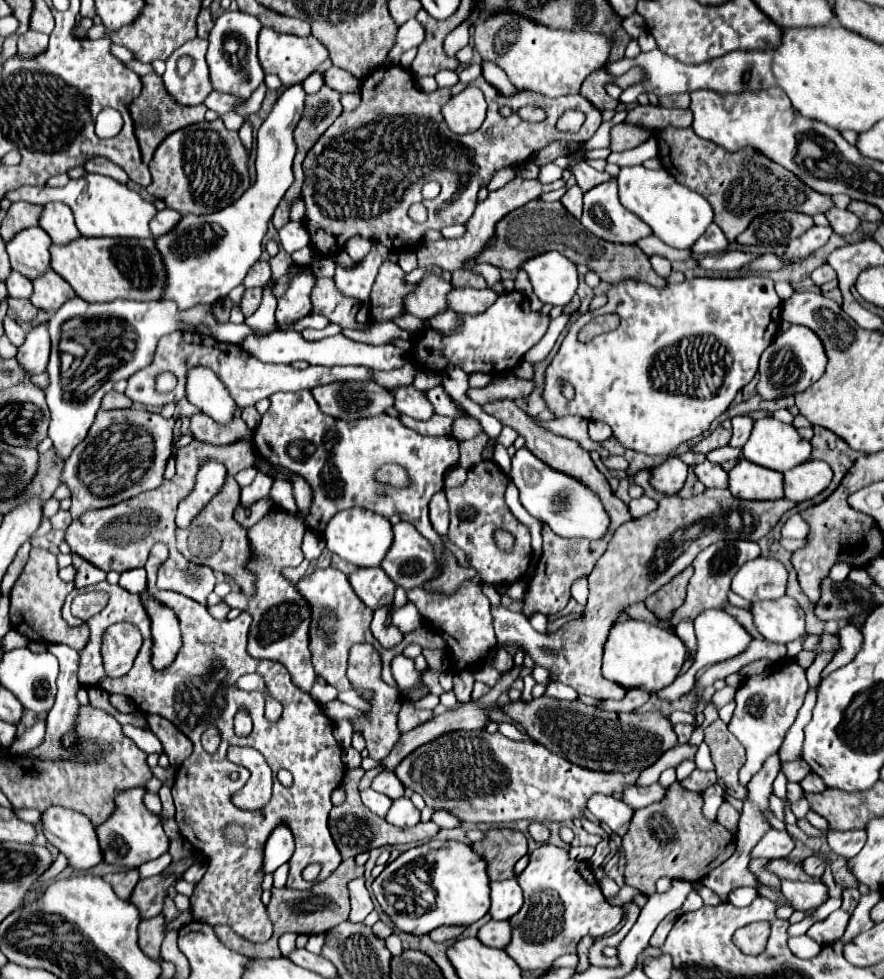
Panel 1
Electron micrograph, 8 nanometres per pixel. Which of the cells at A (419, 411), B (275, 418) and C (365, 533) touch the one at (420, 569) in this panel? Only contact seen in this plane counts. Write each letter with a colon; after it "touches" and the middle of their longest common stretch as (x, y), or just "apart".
A: apart
B: touches (425, 537)
C: touches (389, 546)

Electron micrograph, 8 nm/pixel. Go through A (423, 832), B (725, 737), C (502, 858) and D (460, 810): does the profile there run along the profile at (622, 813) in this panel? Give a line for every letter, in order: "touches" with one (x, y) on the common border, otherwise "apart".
A: apart
B: apart
C: apart
D: touches (595, 794)

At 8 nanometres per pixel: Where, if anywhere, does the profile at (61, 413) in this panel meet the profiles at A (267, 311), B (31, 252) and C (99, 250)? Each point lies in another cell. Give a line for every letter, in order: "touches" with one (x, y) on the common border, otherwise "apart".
A: touches (251, 327)
B: apart
C: touches (116, 299)

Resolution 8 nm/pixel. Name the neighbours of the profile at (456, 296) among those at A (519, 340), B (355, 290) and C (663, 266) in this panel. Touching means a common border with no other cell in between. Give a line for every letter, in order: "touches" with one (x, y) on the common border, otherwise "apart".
A: touches (480, 313)
B: apart
C: apart

